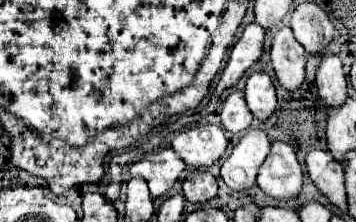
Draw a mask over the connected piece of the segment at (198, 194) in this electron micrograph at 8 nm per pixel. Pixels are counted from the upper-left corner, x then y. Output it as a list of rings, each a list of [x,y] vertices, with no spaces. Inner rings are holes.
[[[191,171],[183,181],[183,197],[189,203],[207,203],[217,195],[217,179],[209,171]]]

